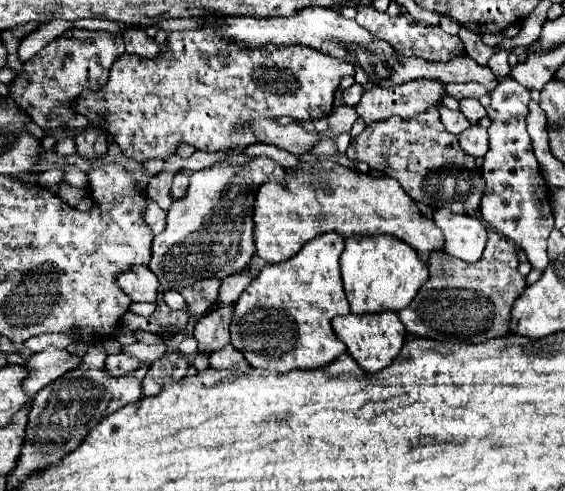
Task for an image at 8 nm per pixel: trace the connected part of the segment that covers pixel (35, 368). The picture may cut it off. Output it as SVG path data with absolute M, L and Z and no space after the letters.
M46 348L32 358L28 358L22 366L26 370L24 376L24 392L32 398L38 390L42 390L52 380L60 378L64 372L76 368L82 362L82 358L72 356L68 350L58 348Z

